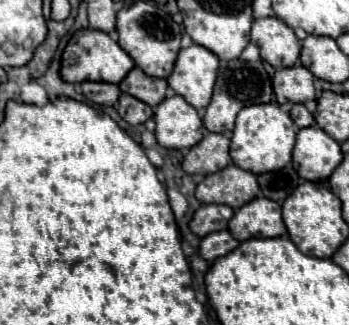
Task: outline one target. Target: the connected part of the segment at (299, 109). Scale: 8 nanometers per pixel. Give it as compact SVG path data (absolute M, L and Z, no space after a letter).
M294 105L290 111L292 121L302 129L302 127L312 127L314 125L314 115L304 107L304 105Z

